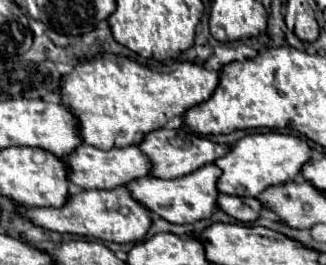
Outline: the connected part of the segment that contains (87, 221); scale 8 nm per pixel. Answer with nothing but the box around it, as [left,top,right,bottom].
[23,187,151,243]

